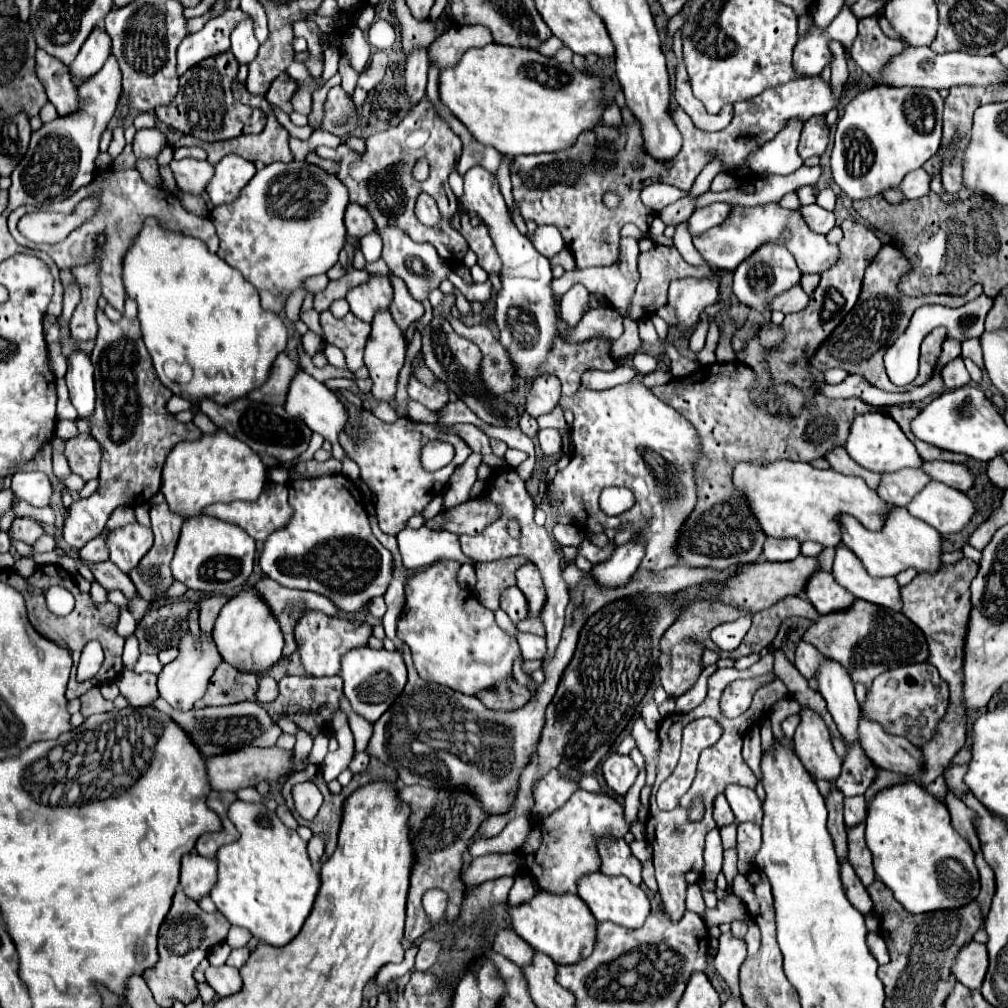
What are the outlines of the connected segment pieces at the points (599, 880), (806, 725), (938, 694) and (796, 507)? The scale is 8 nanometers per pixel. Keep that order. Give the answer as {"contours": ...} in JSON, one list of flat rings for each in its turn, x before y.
{"contours":[[[592,873,578,883,578,895,580,899,590,907,592,915,602,921,612,921,616,925,622,925,626,929,638,929,644,925,648,913,650,913,650,901,642,887,632,885,626,881,626,877,606,877,602,873]],[[802,709,800,717,802,723,792,739,796,755,812,777,834,781,840,775,842,759,832,749,828,727,824,725,822,717,810,709]],[[914,663,878,675,866,693,860,711,868,721,878,721,886,733,906,737,912,745,922,747,934,737,936,727,942,723,948,711,948,697,948,683,940,677,938,669,930,663]],[[774,461,762,467,738,463,734,469,734,485,744,491,750,509,768,537,794,537,800,543,816,541,824,547,836,547,840,543,842,533,838,517,842,513,856,517,866,529,878,531,884,527,888,511,894,507,878,499,878,493,862,479,842,475,834,469,822,471,810,463]]]}

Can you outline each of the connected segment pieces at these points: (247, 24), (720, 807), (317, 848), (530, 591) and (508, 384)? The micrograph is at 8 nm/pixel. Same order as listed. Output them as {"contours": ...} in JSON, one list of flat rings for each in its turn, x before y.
{"contours":[[[252,19,240,23,232,33,232,53,240,65,250,65,258,53,258,39,252,31]],[[718,795,716,801,714,801,714,821,716,821,718,827,736,823,736,817,734,817,734,813,732,813,732,809,730,809,724,795]],[[312,835,312,839,308,841,308,855,314,861,314,865,318,867,318,859,324,855,324,847,326,847,326,837,322,835]],[[526,561,526,565,518,569,516,585,528,599,530,615,540,613,540,609,544,607,544,601,546,601,546,591,544,591,544,585,542,585,540,571,538,571,538,567,534,563]],[[446,295,442,306,433,308,433,316,446,318,460,337,474,341,482,349,484,359,482,359,480,377,484,379,486,387,492,393,502,395,514,389,514,365,510,365,510,357,506,357,506,349,502,349,500,341,492,337,492,331,488,327,482,325,466,327,456,313,452,315,453,304,455,304,455,296]]]}

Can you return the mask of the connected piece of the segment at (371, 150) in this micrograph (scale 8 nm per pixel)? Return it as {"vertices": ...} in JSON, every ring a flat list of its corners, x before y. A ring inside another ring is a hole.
{"vertices":[[424,97,416,107,412,107,410,113,396,127,390,127,388,131,368,137,366,151,362,155,348,149,346,145,338,145,336,149,318,147,316,153,324,159,332,159,338,165,336,175,342,183,346,183,346,187,350,191,350,201,356,201,362,207,366,207,370,211,370,215,374,217,378,229,384,229,386,225,396,225,402,231,406,231,410,239,434,245,438,255,450,265,456,265,464,259,464,255,468,251,468,243,448,223,450,217,458,209,458,199,450,191,448,175,452,169,456,169,456,161,462,155,462,141,440,119,438,109,430,103,428,97],[420,157,428,159,428,163,430,163,430,177,422,183,410,175,412,165],[420,193,432,195,434,201,438,203,440,215,442,215,442,221,438,223,440,227,428,227,416,219,414,203]]}

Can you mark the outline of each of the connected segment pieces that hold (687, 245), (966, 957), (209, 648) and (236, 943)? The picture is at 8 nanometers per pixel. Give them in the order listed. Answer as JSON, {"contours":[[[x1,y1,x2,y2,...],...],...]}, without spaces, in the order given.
{"contours":[[[686,223,677,225,673,242,686,262,694,266,707,265,706,261,702,259,702,256,696,251,693,245,692,236,688,231]],[[972,941,958,953,952,973,968,989,980,989,986,969,988,969,988,951,982,943]],[[186,631,182,635,180,645,178,645,178,657,172,663,168,663,162,669,162,673,158,675,160,697,166,699,176,709,182,709,182,711,192,709,194,703,206,693,208,679,210,679,210,675,214,673,214,669,216,669,216,665,220,661,222,661,222,657,220,657,218,649,216,649,216,643,214,643,212,635,200,631,200,637,196,639,190,631]],[[232,927,230,933,226,937,226,943,232,947,232,949,238,949,238,947,244,947,248,941,250,941,250,933,242,927]]]}

